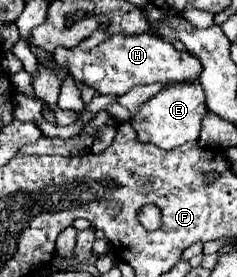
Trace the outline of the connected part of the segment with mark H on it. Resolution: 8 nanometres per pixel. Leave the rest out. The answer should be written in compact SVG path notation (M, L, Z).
M101 24L91 36L87 36L75 48L59 46L55 52L55 62L63 66L77 82L95 88L99 94L121 96L137 84L153 82L183 82L197 80L201 74L201 64L189 52L177 52L175 46L159 36L143 34L109 34L107 26Z

